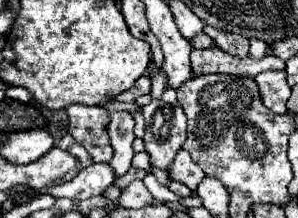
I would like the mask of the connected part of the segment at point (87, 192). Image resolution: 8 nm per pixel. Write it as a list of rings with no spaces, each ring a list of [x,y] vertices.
[[[91,164],[81,170],[71,182],[47,188],[51,196],[67,196],[73,200],[85,200],[91,196],[99,196],[113,184],[113,170],[109,164]]]

